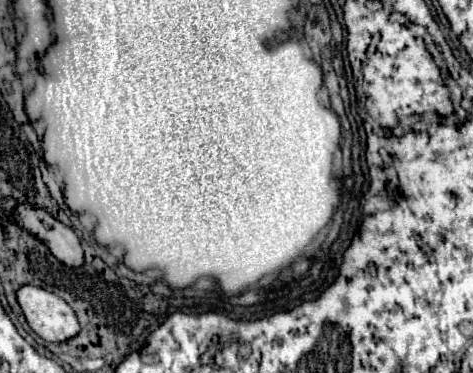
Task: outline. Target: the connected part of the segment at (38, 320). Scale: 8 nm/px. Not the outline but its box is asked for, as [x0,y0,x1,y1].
[17,287,79,343]

